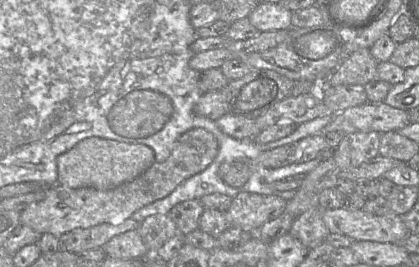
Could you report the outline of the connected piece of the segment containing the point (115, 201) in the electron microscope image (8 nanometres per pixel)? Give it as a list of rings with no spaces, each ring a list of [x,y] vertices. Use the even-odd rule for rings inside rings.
[[[203,128],[190,129],[178,139],[171,154],[165,161],[154,162],[137,178],[121,186],[108,190],[69,188],[62,185],[45,187],[43,199],[30,204],[21,212],[21,225],[29,226],[40,234],[49,233],[60,237],[79,228],[88,228],[100,224],[120,224],[131,218],[139,209],[167,197],[185,180],[205,170],[215,159],[218,150],[218,141],[212,132]]]

